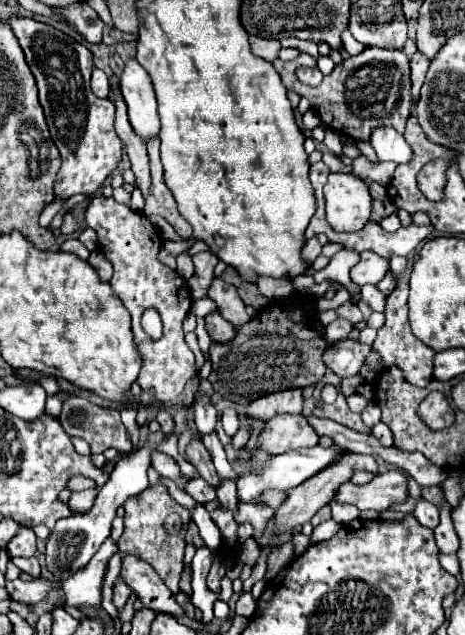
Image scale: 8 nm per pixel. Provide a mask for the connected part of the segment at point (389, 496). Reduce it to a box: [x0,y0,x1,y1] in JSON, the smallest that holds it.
[334,470,408,510]

